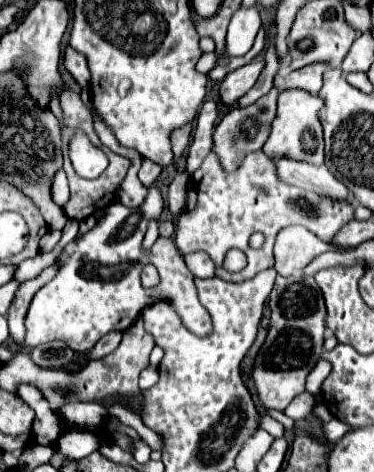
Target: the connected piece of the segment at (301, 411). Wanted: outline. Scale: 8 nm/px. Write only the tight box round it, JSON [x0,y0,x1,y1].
[284,393,316,421]

